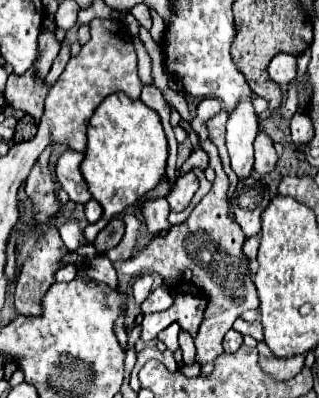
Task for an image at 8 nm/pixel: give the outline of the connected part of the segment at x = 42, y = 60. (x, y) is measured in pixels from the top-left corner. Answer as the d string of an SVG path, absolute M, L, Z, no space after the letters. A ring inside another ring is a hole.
M41 28L41 32L39 32L39 60L33 66L35 70L39 70L41 76L47 74L47 70L51 68L55 56L59 54L59 48L61 46L59 46L59 40L55 38L55 34Z

